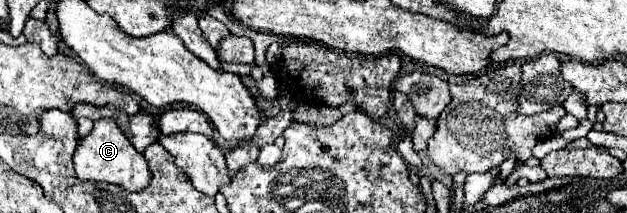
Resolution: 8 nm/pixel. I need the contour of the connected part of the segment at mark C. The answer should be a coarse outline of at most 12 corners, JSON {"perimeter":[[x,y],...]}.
{"perimeter":[[112,118],[94,122],[74,154],[80,180],[130,192],[152,172]]}

